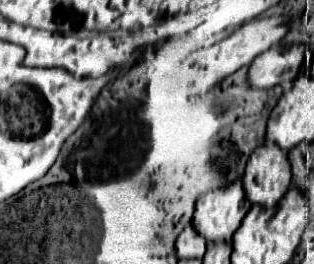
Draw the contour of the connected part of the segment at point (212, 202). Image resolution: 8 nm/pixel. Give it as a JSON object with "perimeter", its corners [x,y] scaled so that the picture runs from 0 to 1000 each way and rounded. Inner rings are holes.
{"perimeter":[[[761,682],[646,735],[627,758],[615,848],[659,917],[736,909],[768,833],[793,803],[793,758]]]}

